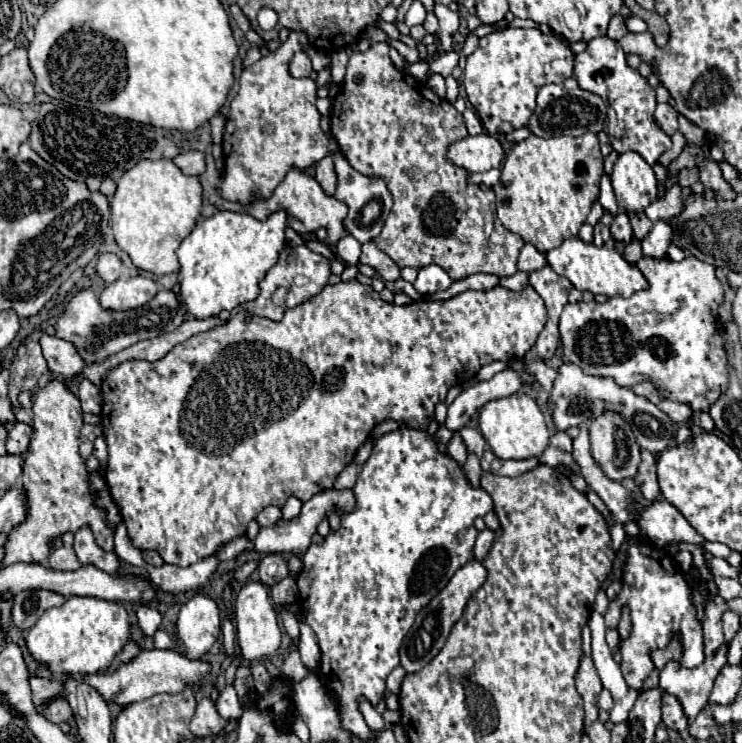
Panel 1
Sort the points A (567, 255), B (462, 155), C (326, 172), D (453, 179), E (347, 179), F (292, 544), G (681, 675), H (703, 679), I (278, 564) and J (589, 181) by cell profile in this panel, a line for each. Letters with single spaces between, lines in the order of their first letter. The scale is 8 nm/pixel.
A
B
C
D
E
F
G H
I
J

